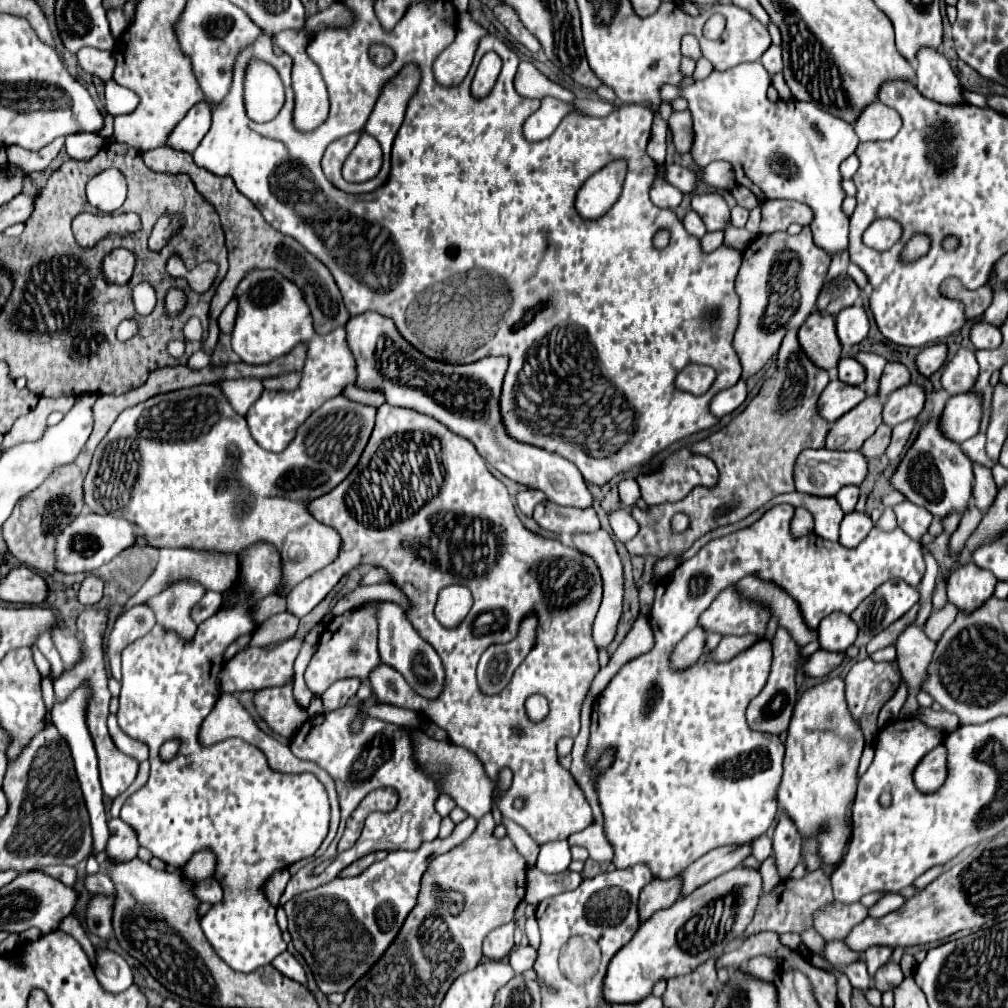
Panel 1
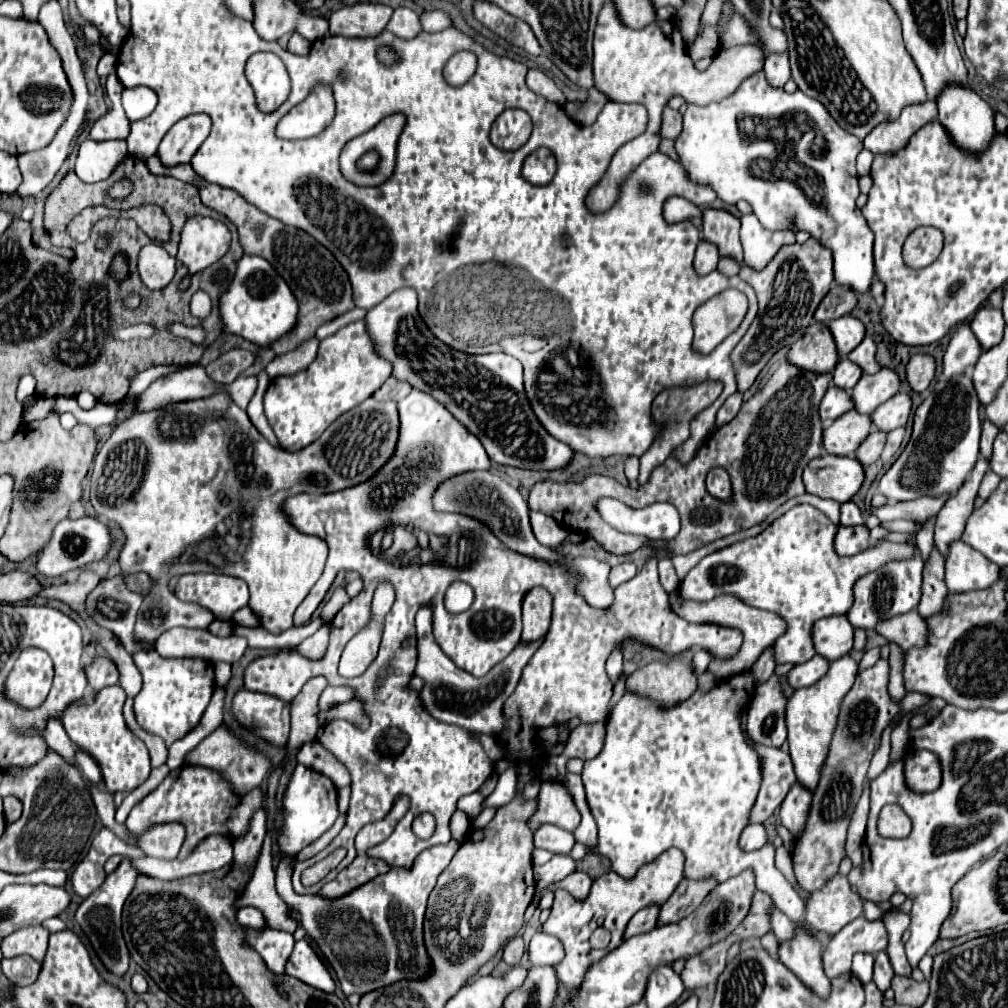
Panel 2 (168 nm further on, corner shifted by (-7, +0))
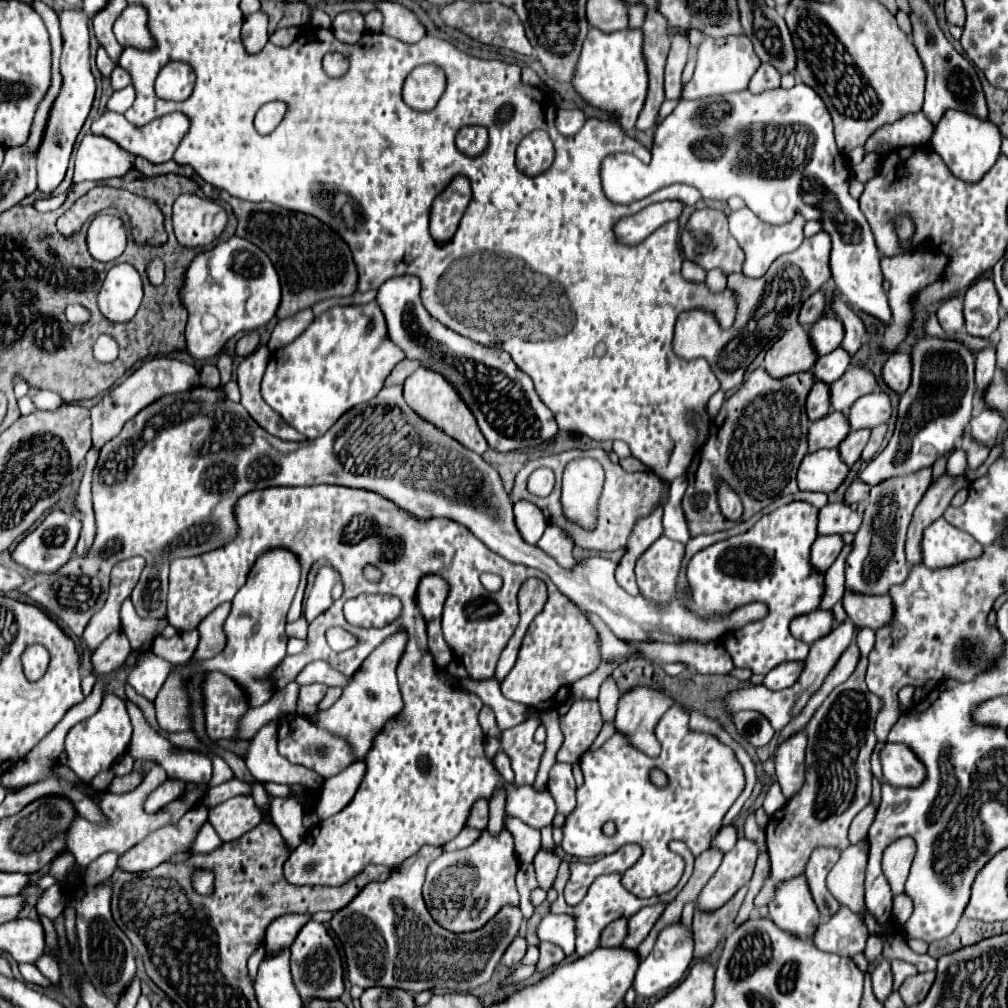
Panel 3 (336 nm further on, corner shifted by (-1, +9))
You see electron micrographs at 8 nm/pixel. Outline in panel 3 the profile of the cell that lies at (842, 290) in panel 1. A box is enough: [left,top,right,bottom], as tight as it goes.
[799,289,827,327]

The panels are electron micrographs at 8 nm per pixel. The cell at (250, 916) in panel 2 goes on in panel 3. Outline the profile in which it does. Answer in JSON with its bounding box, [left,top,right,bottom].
[248,941,266,983]

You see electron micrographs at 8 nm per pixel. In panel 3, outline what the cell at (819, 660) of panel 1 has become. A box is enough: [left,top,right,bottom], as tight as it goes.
[763,661,805,691]

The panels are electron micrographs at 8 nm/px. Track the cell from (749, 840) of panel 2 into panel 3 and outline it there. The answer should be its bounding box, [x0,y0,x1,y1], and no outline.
[713,825,739,853]

